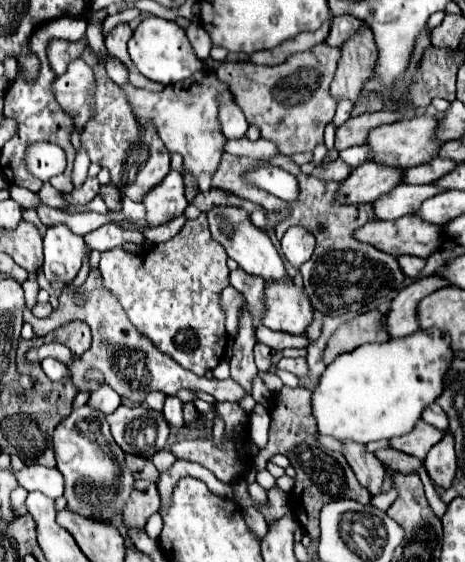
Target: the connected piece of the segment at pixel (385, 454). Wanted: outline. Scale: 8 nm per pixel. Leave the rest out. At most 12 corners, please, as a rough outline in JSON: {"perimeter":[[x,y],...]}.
{"perimeter":[[381,449],[375,457],[399,473],[415,473],[423,463],[395,449]]}

